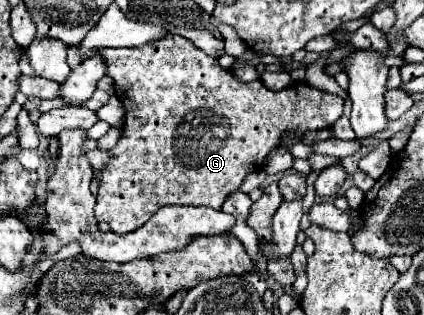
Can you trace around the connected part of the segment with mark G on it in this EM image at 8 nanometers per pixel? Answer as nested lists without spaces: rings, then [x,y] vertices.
[[[179,33],[173,35],[165,35],[165,39],[161,39],[161,43],[145,43],[141,47],[125,47],[125,49],[105,49],[99,51],[103,55],[103,59],[107,61],[107,75],[113,77],[115,81],[115,95],[123,101],[127,115],[125,115],[125,123],[123,123],[123,137],[119,139],[119,143],[113,147],[113,157],[109,167],[103,171],[101,177],[101,185],[99,185],[99,195],[97,195],[97,205],[95,205],[95,219],[99,221],[107,221],[111,231],[123,235],[129,231],[135,231],[137,227],[145,225],[151,215],[165,207],[165,205],[207,205],[213,209],[219,209],[223,205],[223,201],[227,199],[229,193],[237,191],[237,187],[243,183],[243,179],[251,173],[261,169],[263,159],[266,159],[269,151],[274,147],[280,146],[281,133],[287,129],[305,133],[307,129],[323,129],[333,125],[341,115],[343,115],[343,99],[339,95],[331,95],[325,91],[319,91],[307,83],[293,83],[291,87],[283,89],[283,91],[271,91],[265,87],[265,83],[261,79],[255,79],[251,83],[243,83],[239,81],[231,69],[223,69],[219,65],[219,61],[215,57],[209,57],[205,51],[201,51],[199,47],[193,45],[193,41],[185,39]]]

